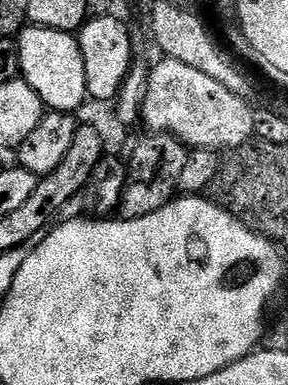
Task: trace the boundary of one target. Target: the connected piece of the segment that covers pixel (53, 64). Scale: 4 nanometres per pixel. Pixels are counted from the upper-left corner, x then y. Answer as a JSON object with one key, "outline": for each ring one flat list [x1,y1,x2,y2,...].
{"outline":[[23,27,16,37,20,54,20,76,36,90,47,109,56,112,77,113,82,103,87,103,84,82,84,58,80,54,77,35,51,28]]}

